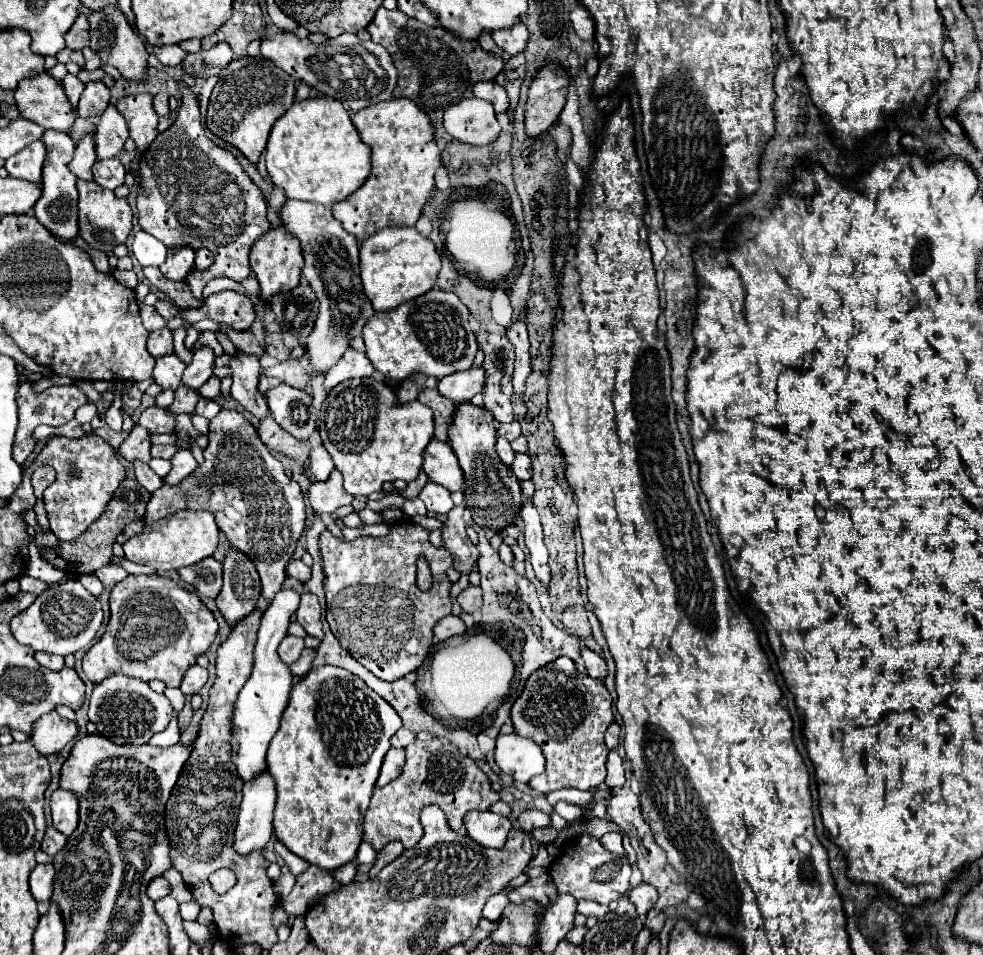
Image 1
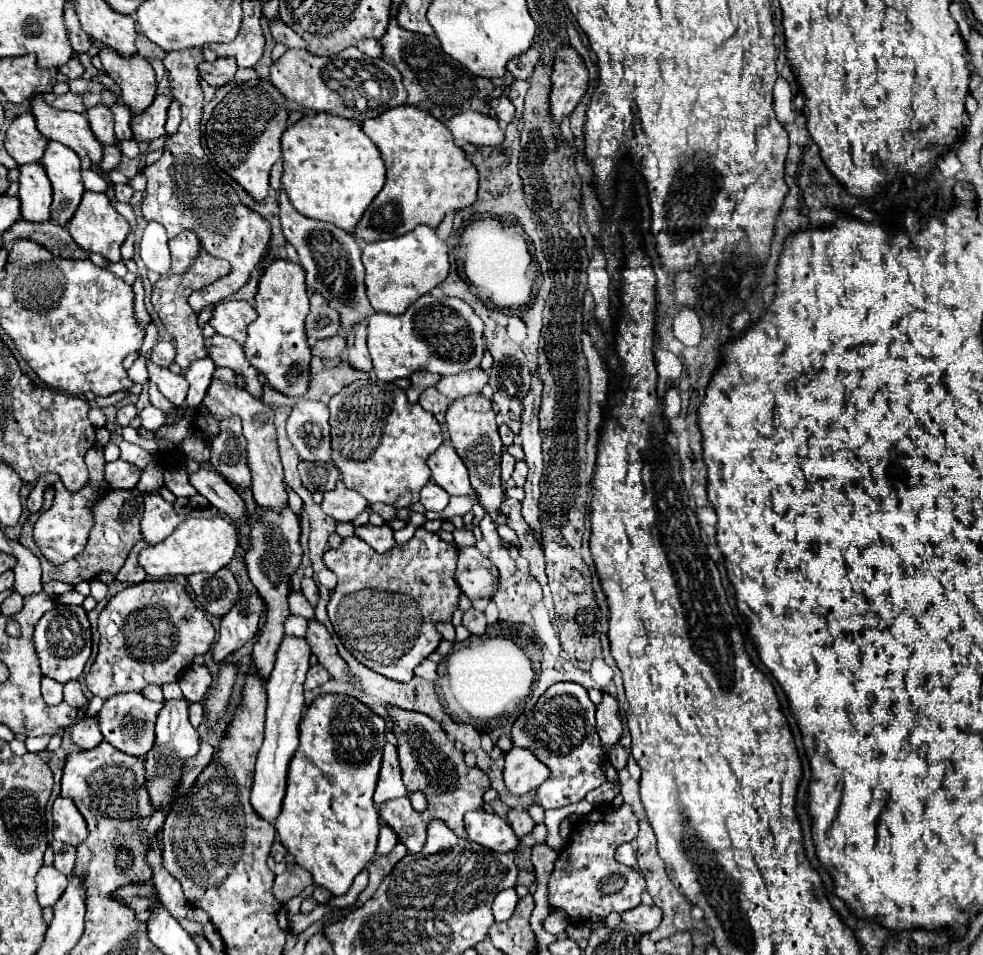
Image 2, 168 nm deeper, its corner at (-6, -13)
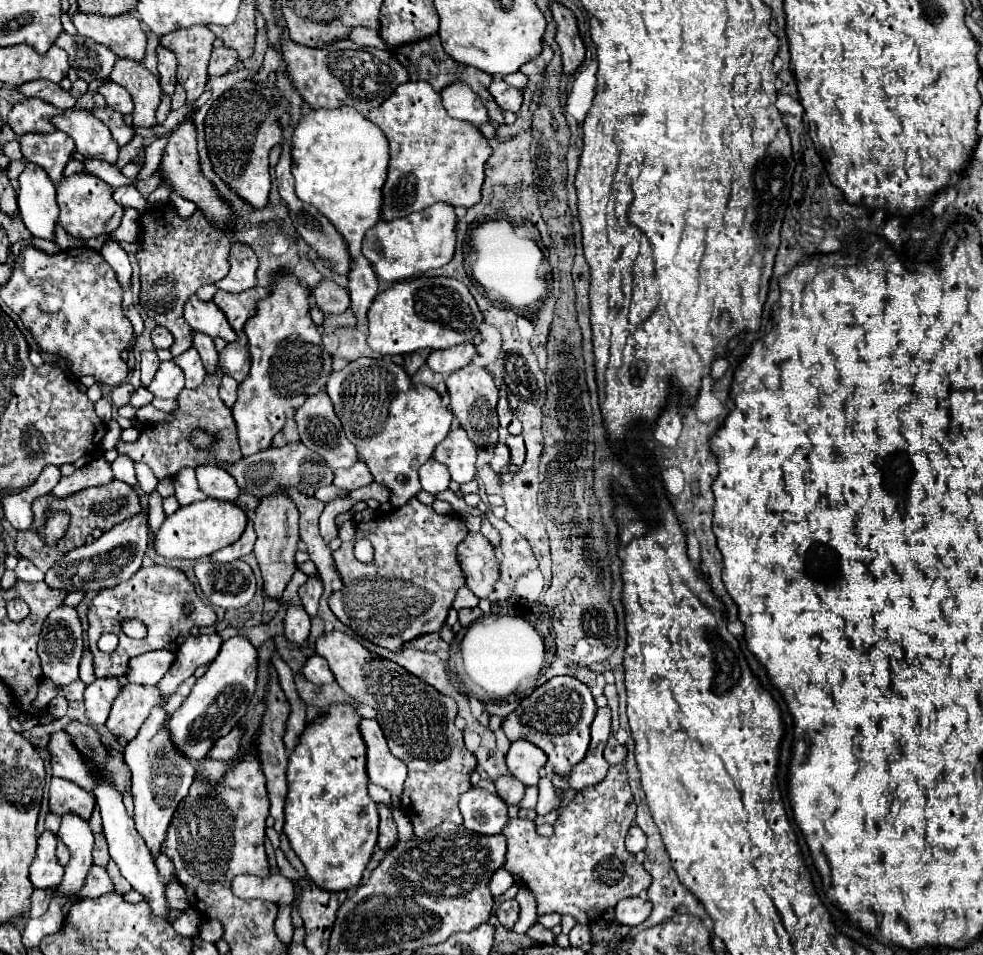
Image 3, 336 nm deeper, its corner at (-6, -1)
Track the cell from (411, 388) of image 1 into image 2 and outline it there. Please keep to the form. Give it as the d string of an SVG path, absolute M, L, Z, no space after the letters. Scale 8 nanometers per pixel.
M417 371L417 373L413 373L411 377L411 387L405 391L407 393L407 399L409 401L417 401L419 399L419 395L425 391L425 387L429 387L429 385L435 385L439 379L435 377L435 373L425 373L425 371Z

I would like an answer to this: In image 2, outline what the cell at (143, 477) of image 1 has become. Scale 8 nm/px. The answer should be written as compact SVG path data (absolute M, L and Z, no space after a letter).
M159 493L147 495L147 497L143 497L143 501L145 501L145 511L143 511L143 519L141 519L141 535L143 535L143 541L147 541L149 545L157 545L159 541L163 541L169 533L175 531L175 527L185 517L213 518L218 510L209 507L201 511L192 510L190 513L177 515L173 511L173 505L167 503Z

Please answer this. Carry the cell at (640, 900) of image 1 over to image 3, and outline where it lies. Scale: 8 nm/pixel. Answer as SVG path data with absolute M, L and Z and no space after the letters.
M631 897L631 899L621 899L615 905L615 917L619 923L627 927L635 927L643 923L653 911L653 903L645 897Z

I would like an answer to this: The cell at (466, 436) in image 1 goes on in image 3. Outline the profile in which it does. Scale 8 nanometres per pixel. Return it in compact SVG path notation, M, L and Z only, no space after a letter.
M467 365L465 369L457 369L457 373L451 373L447 377L447 391L451 397L451 413L457 417L461 427L467 431L469 439L479 447L487 449L489 445L497 443L497 429L499 429L499 419L497 419L497 387L487 373L487 369Z

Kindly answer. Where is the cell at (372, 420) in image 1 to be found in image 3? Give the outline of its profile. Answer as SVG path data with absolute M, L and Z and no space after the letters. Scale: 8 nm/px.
M365 357L351 361L343 371L331 373L325 391L335 405L335 413L343 425L347 439L357 447L357 453L369 467L373 481L389 489L389 501L395 507L405 505L411 497L415 497L421 491L419 467L431 459L435 445L439 445L449 433L449 425L453 421L451 411L443 407L441 397L437 397L433 389L425 389L425 385L413 385L403 367L395 365L389 357L383 359Z

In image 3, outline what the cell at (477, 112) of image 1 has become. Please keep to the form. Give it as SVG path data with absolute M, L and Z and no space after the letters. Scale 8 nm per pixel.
M451 85L449 89L445 89L445 93L441 93L441 99L443 99L447 113L453 119L461 119L461 121L467 121L473 125L489 123L489 115L487 115L485 105L469 87Z

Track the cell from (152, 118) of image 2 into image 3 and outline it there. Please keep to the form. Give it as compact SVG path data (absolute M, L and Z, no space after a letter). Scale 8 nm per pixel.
M161 47L157 49L157 55L159 55L159 81L161 81L161 89L163 89L163 95L173 95L175 91L175 85L177 85L177 79L175 79L175 73L177 73L177 63L175 63L175 57L173 53L169 53L169 49Z

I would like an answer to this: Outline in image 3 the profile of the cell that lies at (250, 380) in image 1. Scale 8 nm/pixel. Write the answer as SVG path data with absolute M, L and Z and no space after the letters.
M193 295L185 303L185 321L193 327L193 331L205 333L211 339L221 337L227 343L239 341L239 335L231 329L225 313L221 313L221 309L217 309L217 305L213 305L213 301L203 303Z

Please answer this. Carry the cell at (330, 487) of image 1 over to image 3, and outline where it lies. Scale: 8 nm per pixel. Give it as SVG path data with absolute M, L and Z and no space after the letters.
M357 461L349 469L337 469L335 479L333 479L333 485L341 491L353 491L353 489L365 487L369 483L373 483L371 473L369 473L369 469L365 469L365 463L361 463L361 461Z

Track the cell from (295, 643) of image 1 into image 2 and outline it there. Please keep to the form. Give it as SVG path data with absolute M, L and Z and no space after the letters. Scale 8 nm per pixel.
M285 635L281 641L281 647L277 651L277 661L275 661L273 673L265 685L265 689L267 689L265 741L263 741L263 747L259 751L257 765L255 765L251 805L269 823L275 823L275 819L281 813L289 761L293 759L293 753L299 747L299 721L301 721L301 711L305 707L303 683L305 683L305 673L309 669L309 657L311 657L311 649L303 637Z

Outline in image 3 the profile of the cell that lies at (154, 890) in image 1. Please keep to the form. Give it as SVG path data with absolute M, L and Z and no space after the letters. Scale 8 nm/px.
M93 865L93 869L89 871L85 889L81 889L81 893L77 893L77 897L71 903L75 903L81 897L99 897L99 895L105 895L105 893L111 893L113 889L115 887L113 887L113 881L111 881L107 869Z

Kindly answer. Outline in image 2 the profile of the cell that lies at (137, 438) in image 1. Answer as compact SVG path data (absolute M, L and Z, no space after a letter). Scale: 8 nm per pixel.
M113 461L105 465L105 481L107 481L107 489L115 491L115 489L133 489L137 485L141 477L141 469L133 467L127 461Z

